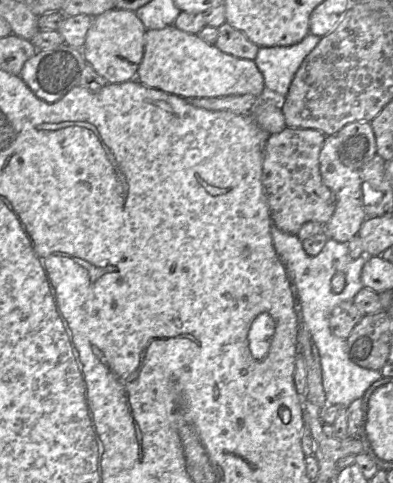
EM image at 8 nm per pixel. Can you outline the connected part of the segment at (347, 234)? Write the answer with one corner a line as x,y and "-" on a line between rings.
335,135
326,136
319,154
320,174
323,183
332,191
336,199
335,210
325,225
328,238
337,242
348,243
357,235
367,215
363,208
363,175
361,169
345,166
339,157

